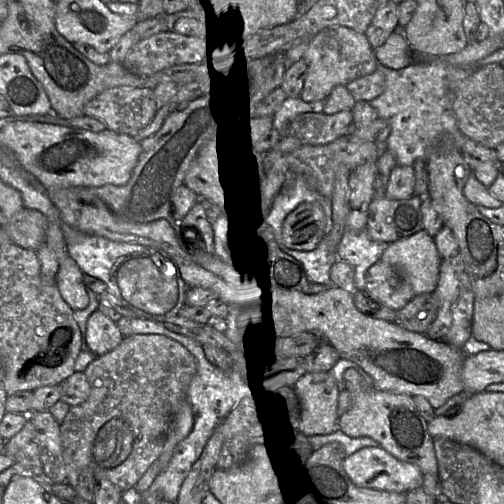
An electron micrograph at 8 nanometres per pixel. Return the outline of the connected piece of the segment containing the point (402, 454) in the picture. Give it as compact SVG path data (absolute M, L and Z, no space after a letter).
M354 368L344 372L345 390L350 393L351 404L339 417L340 429L349 437L369 437L398 460L420 468L423 475L438 475L438 464L433 438L428 432L428 422L418 411L413 397L374 388Z

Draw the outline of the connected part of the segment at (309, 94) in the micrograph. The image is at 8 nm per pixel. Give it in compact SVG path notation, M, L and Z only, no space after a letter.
M345 26L329 27L311 38L304 58L308 63L308 76L300 97L308 102L324 101L336 86L348 85L377 68L376 54L366 34Z

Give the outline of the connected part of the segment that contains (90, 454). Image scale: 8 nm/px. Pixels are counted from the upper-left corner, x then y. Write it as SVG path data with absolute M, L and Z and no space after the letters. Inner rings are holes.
M159 334L127 336L116 349L97 357L85 371L90 384L89 398L71 407L60 426L68 483L76 487L81 471L91 469L97 481L106 478L123 492L135 487L152 464L158 461L176 414L182 402L188 399L196 369L196 359L185 346Z

